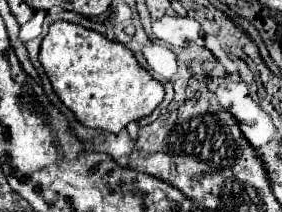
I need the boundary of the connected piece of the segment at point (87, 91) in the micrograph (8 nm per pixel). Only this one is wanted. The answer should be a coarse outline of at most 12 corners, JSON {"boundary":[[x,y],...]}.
{"boundary":[[51,23],[39,61],[79,121],[119,133],[165,95],[129,47]]}

